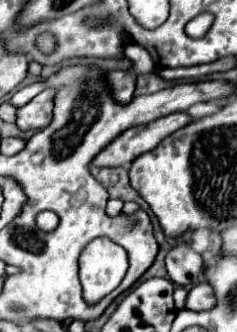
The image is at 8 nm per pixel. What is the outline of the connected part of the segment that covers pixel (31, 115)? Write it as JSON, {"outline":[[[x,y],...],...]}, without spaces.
{"outline":[[[46,89],[38,93],[30,103],[16,111],[16,125],[20,131],[40,131],[50,125],[52,121],[52,107],[54,107],[54,89]]]}

